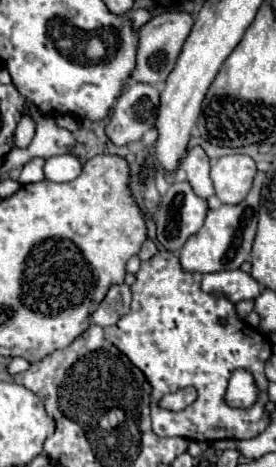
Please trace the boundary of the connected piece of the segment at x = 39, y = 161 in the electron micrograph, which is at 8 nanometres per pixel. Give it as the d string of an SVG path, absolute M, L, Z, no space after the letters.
M35 158L31 162L27 162L21 170L21 176L19 176L19 184L25 186L25 184L31 184L31 182L41 182L45 180L43 176L43 164L45 160L43 158Z

